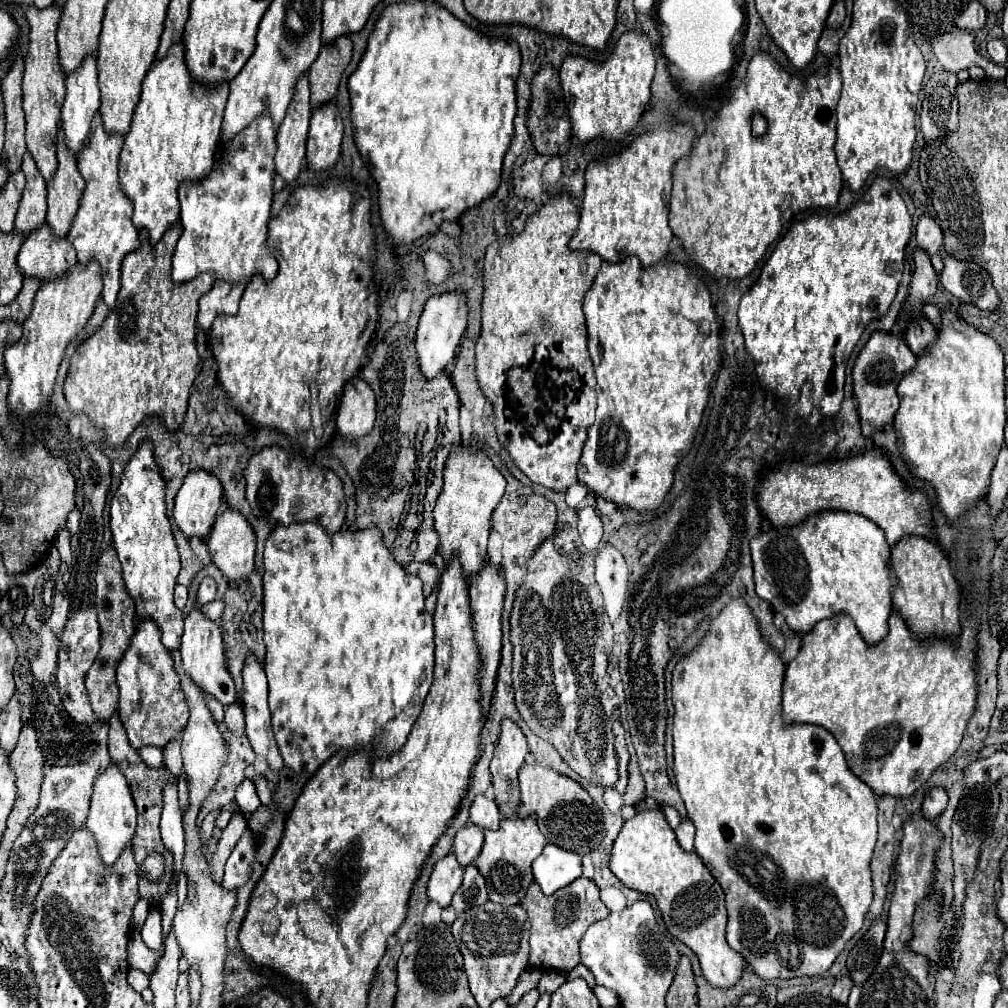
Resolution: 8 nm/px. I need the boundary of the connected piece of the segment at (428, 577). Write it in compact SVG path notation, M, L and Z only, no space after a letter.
M409 563L405 567L405 571L423 581L423 595L425 597L433 591L433 587L437 583L437 575L439 575L439 571L437 571L437 567L433 563Z

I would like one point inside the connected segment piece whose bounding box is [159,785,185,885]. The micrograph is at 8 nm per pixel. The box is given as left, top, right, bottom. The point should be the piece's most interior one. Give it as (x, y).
(171, 826)

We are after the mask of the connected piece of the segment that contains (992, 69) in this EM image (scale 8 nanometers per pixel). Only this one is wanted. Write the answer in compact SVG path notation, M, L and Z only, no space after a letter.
M961 29L935 37L933 51L935 51L935 57L941 61L941 65L951 73L967 69L969 65L978 65L982 67L989 80L1004 80L1006 77L1006 67L996 65L979 55L973 45L973 35L963 33Z

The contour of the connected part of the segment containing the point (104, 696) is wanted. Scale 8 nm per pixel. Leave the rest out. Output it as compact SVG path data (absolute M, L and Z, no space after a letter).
M109 547L101 557L99 557L99 569L95 575L95 611L101 627L101 651L99 657L95 659L95 665L89 669L85 685L87 693L95 711L97 721L107 721L111 715L117 711L117 701L119 701L119 691L115 683L115 669L119 661L123 659L125 651L131 645L131 637L135 635L135 603L131 597L127 597L127 591L123 589L123 579L121 579L121 565L119 559L115 557L115 549Z

